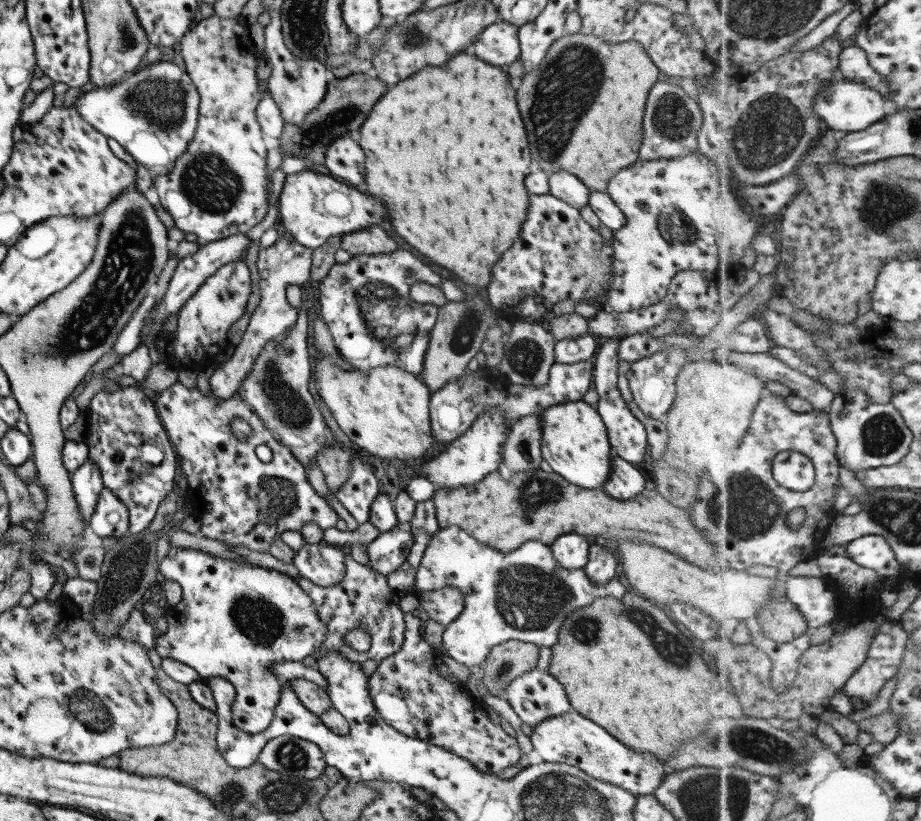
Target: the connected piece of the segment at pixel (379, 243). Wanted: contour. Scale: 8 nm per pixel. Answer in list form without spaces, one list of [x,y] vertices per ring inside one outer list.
[[[371,225],[357,232],[341,236],[339,248],[351,257],[358,255],[385,255],[393,253],[398,246],[379,225]]]

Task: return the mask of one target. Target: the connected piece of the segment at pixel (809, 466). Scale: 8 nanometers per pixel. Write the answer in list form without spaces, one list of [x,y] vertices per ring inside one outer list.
[[[789,450],[774,458],[774,478],[789,491],[805,492],[815,483],[815,468],[807,456]]]

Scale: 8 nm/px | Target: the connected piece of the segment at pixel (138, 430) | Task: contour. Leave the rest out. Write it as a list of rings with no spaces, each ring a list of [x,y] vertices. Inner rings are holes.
[[[138,385],[123,386],[121,390],[106,392],[100,390],[90,400],[86,433],[82,440],[88,448],[88,458],[98,468],[102,485],[108,488],[127,508],[128,534],[147,528],[157,513],[159,504],[173,489],[175,473],[179,470],[177,456],[166,437],[154,402]],[[152,443],[163,452],[163,459],[157,465],[141,462],[141,444]]]

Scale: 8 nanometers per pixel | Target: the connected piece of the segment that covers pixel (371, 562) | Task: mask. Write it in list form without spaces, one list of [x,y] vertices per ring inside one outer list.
[[[400,527],[377,534],[364,544],[368,566],[382,575],[394,574],[406,559],[412,545],[411,533]]]

